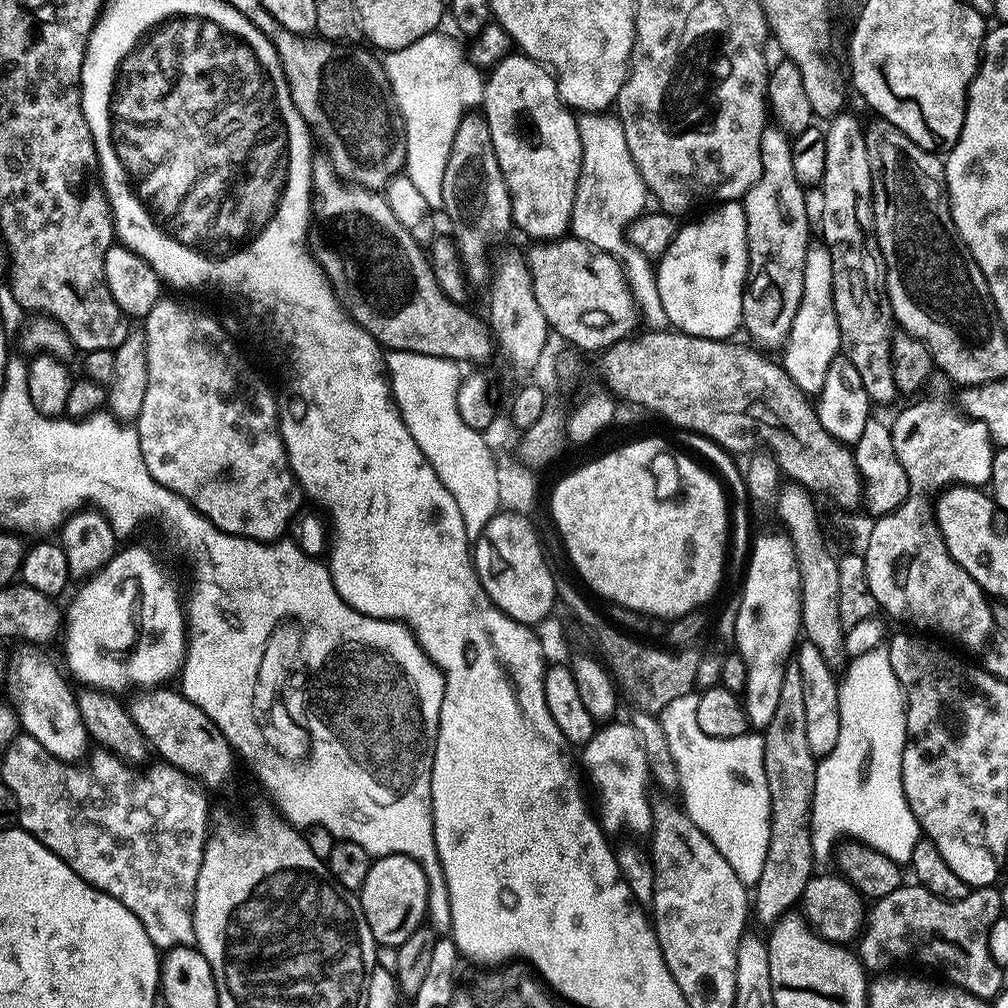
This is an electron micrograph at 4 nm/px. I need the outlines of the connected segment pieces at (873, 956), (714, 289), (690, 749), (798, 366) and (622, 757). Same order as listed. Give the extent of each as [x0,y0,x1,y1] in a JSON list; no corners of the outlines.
[[858,882,1006,1002],[655,202,748,340],[658,694,772,886],[782,246,840,394],[583,722,654,833]]

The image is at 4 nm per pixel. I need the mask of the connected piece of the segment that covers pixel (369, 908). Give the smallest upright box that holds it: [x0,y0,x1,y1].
[358,854,430,948]

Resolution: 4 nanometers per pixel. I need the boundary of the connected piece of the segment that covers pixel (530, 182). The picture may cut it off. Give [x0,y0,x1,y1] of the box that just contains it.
[482,54,582,242]

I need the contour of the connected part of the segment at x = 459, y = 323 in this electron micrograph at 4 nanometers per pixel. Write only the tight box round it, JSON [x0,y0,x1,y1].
[312,155,494,362]

